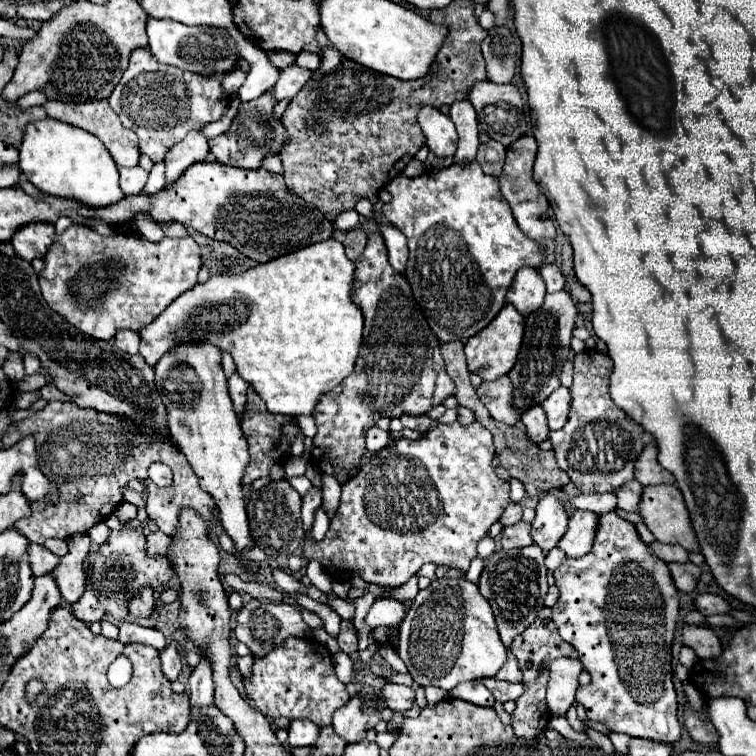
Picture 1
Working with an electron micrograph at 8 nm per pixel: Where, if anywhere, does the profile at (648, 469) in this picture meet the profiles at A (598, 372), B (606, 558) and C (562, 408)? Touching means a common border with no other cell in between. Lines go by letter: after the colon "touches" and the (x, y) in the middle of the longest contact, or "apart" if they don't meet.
A: touches (638, 457)
B: apart
C: apart

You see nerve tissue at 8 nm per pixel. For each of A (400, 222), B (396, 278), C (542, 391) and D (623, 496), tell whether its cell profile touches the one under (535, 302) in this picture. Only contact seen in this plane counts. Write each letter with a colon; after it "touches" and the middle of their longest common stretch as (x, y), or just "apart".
A: touches (513, 280)
B: apart
C: touches (537, 308)
D: apart

